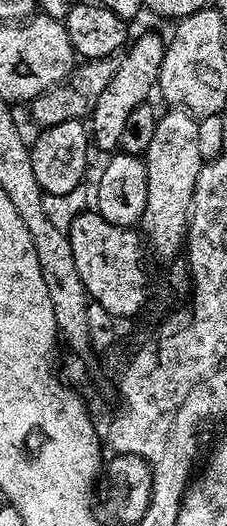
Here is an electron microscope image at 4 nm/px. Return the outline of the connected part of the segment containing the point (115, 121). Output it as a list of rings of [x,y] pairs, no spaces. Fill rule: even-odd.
[[[145,33],[142,37],[136,37],[132,38],[131,44],[124,50],[119,71],[115,71],[115,79],[107,83],[107,91],[99,95],[99,103],[95,103],[95,111],[91,114],[92,144],[96,148],[98,145],[105,155],[112,154],[117,149],[119,134],[122,133],[131,111],[150,100],[149,92],[157,89],[157,76],[163,67],[166,38],[157,33]]]

